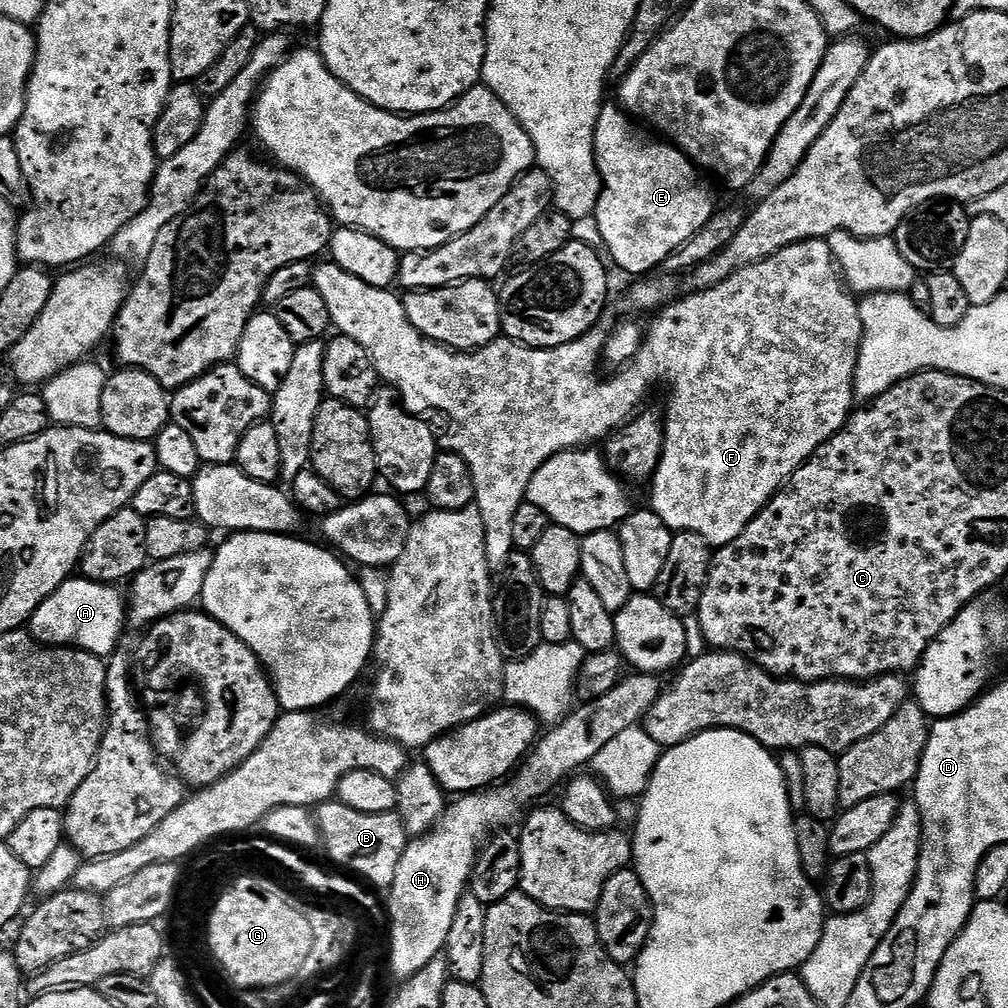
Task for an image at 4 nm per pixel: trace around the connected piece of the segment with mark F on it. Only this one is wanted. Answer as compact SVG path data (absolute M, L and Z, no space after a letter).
M809 238L807 240L800 240L796 244L791 244L786 246L782 250L778 250L772 256L767 256L765 260L758 261L757 264L751 264L745 268L737 268L734 274L730 274L725 281L718 282L713 288L703 289L701 292L689 292L682 295L681 300L676 300L673 304L668 304L656 317L652 320L652 325L647 326L646 331L643 333L643 340L640 344L637 354L631 361L621 367L619 370L613 371L613 376L609 380L599 380L596 377L596 363L601 363L602 351L604 348L605 333L600 330L593 330L588 332L585 336L579 336L574 342L569 344L563 344L557 348L530 348L527 344L518 344L515 340L509 340L507 338L498 338L494 342L490 342L485 348L478 348L471 352L458 352L450 348L445 348L442 344L436 344L433 340L427 340L427 338L413 326L410 321L406 318L406 310L404 309L403 299L398 295L395 296L395 291L386 288L375 288L370 286L366 282L362 282L362 278L354 278L354 274L346 274L346 270L342 270L336 264L331 262L325 262L325 264L315 265L312 268L312 279L310 281L311 287L318 290L318 294L322 294L322 302L326 302L326 310L330 310L330 318L332 319L331 327L335 329L339 335L349 336L354 338L354 342L358 342L358 346L362 346L362 350L366 350L366 354L370 354L370 358L374 362L376 367L376 375L385 385L394 386L397 393L405 401L408 400L421 400L428 408L433 408L436 412L441 412L446 419L452 420L452 425L448 428L448 437L443 437L442 444L445 449L454 454L458 454L466 462L466 466L470 466L470 474L474 478L474 486L476 487L476 498L474 501L474 508L480 511L480 520L484 525L482 525L482 531L484 537L486 538L486 562L488 563L489 569L499 570L504 567L504 564L508 560L508 556L512 551L514 551L512 546L512 535L514 534L514 513L518 511L518 506L525 503L526 493L530 482L534 478L534 474L537 470L545 464L551 456L556 456L559 452L570 452L574 448L583 448L585 446L595 445L595 440L597 442L603 441L605 438L612 435L629 416L633 415L634 409L641 403L640 399L651 390L655 384L665 384L668 387L668 409L665 407L663 409L662 415L664 418L664 449L660 455L660 464L656 468L656 472L652 475L650 481L650 487L652 487L652 504L650 504L651 511L658 514L658 518L662 518L662 522L666 522L666 526L672 529L673 533L677 532L693 532L698 534L698 538L702 538L709 544L713 549L723 548L724 545L734 542L734 538L738 538L738 534L742 534L742 530L751 520L755 518L757 514L761 512L763 508L767 506L772 501L773 496L777 492L781 491L785 487L787 481L792 479L794 473L799 470L802 465L811 457L815 456L816 452L819 450L823 444L825 444L835 432L840 431L844 427L846 421L848 421L850 413L854 408L854 393L852 391L852 379L854 378L854 370L856 369L856 359L860 353L860 339L864 331L862 330L862 318L860 317L860 305L858 303L857 297L853 295L851 291L846 287L837 267L836 261L832 258L832 251L828 249L828 241L824 238Z

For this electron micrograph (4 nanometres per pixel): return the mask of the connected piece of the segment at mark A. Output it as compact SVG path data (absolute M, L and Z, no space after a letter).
M69 578L38 606L30 621L30 635L45 646L79 648L101 658L117 651L120 631L126 628L126 600L121 589L83 578Z

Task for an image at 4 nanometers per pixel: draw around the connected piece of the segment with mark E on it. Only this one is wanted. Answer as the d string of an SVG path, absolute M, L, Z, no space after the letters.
M608 102L600 109L594 134L598 180L604 183L600 188L600 197L594 200L598 230L601 231L603 247L608 248L613 262L632 276L640 276L651 268L659 269L664 259L678 250L686 238L698 234L698 230L710 222L714 211L713 205L708 205L708 188L700 184L701 173L696 165L675 144L659 139L648 140L643 130L619 103Z

